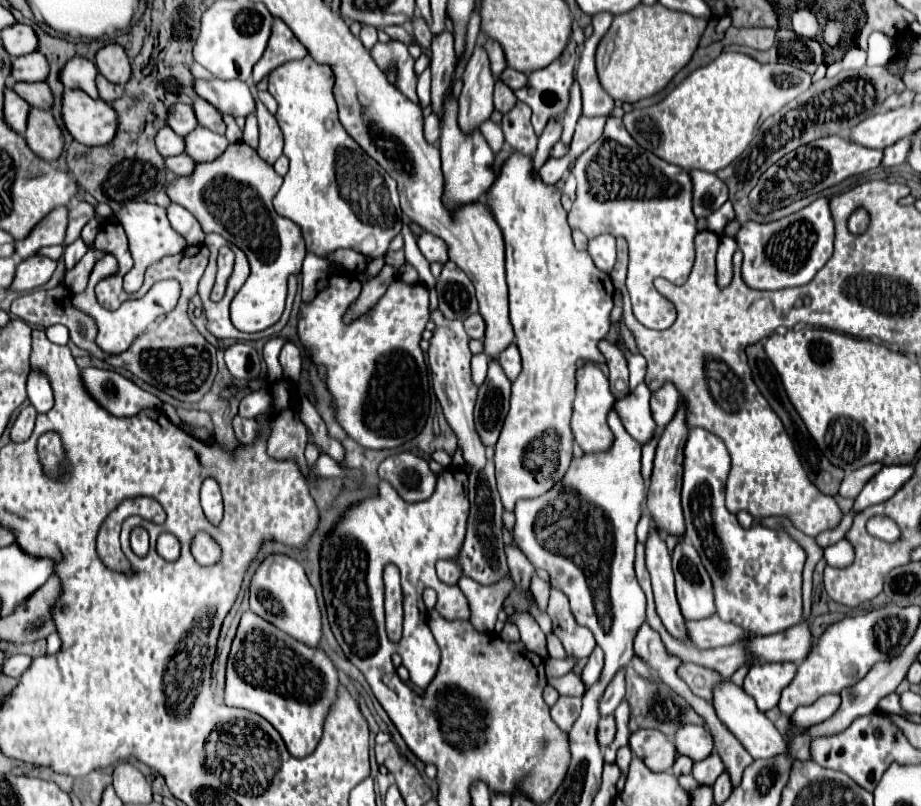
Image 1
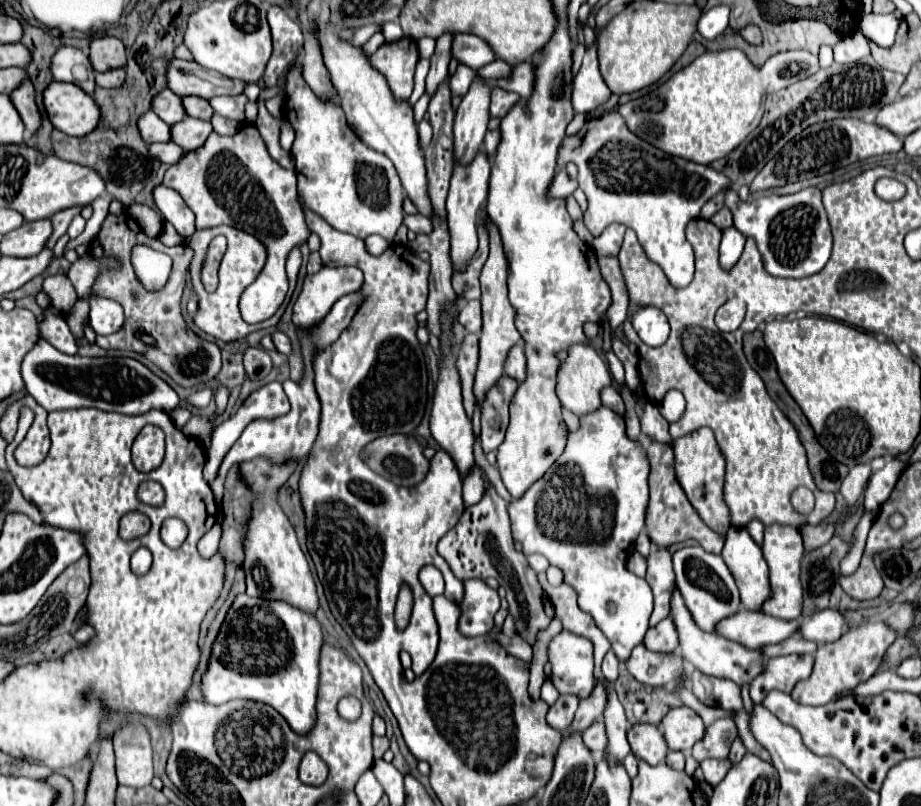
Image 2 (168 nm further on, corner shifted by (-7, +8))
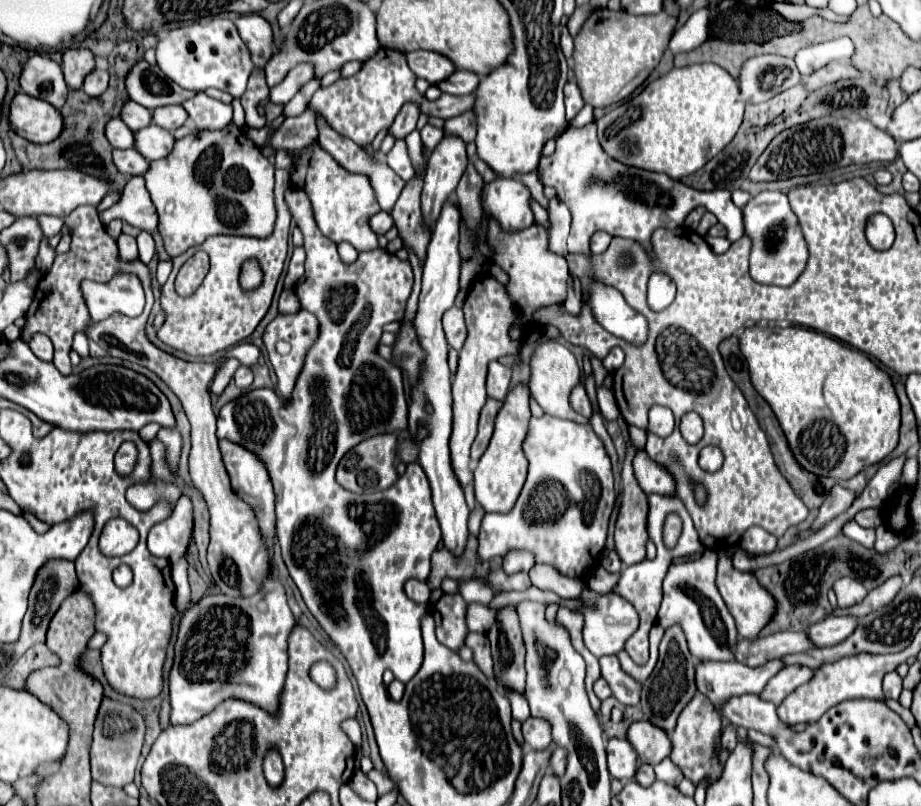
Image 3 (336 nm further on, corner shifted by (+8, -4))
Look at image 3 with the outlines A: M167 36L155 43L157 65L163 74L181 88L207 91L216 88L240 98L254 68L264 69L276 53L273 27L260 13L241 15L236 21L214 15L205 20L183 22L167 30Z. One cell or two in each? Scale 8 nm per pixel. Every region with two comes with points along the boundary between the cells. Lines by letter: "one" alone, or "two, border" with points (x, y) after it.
A: two, border (235, 21), (238, 34), (248, 48), (252, 63), (256, 67)

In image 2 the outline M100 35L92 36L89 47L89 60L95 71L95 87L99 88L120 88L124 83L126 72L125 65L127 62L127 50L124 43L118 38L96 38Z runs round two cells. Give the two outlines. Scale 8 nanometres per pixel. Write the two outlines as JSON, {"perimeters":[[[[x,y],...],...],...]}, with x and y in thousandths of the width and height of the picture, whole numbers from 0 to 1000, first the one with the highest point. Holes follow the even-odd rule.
{"perimeters":[[[[109,43],[100,45],[97,58],[97,74],[103,91],[110,91],[124,84],[136,83],[138,77],[138,62],[135,53],[128,47],[104,47]]],[[[136,83],[124,84],[110,91],[103,91],[103,108],[130,109],[137,96]]]]}

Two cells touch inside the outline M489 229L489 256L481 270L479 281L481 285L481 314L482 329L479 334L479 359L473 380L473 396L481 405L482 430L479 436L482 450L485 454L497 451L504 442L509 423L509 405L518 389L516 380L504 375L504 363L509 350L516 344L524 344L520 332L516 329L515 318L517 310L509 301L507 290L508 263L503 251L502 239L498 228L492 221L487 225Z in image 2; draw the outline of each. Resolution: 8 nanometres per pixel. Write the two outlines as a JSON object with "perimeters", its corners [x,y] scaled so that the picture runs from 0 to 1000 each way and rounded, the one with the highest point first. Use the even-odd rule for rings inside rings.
{"perimeters":[[[[534,274],[529,279],[531,284],[531,318],[522,335],[520,349],[522,354],[522,390],[523,408],[520,414],[520,445],[514,471],[514,491],[520,502],[526,500],[532,481],[547,465],[547,450],[553,434],[560,427],[569,427],[565,412],[560,408],[559,395],[561,385],[553,373],[550,360],[552,326],[546,311],[545,297],[541,283]]],[[[545,465],[539,478],[532,481],[526,500],[522,501],[523,533],[520,543],[527,563],[540,560],[547,548],[553,525],[553,502],[561,483],[560,471]]]]}

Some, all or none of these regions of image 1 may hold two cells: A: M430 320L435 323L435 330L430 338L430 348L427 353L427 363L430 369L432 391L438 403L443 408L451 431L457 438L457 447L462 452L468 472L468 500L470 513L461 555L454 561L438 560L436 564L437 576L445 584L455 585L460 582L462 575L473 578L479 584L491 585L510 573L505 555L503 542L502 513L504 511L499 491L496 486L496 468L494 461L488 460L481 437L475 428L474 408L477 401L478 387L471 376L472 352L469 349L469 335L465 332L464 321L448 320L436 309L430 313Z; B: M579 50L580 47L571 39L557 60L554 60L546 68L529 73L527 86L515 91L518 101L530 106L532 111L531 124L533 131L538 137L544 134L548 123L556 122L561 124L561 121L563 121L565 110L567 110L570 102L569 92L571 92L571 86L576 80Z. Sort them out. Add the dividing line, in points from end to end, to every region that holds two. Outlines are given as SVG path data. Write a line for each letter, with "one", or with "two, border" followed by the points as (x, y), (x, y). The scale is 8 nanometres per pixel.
A: one
B: one

